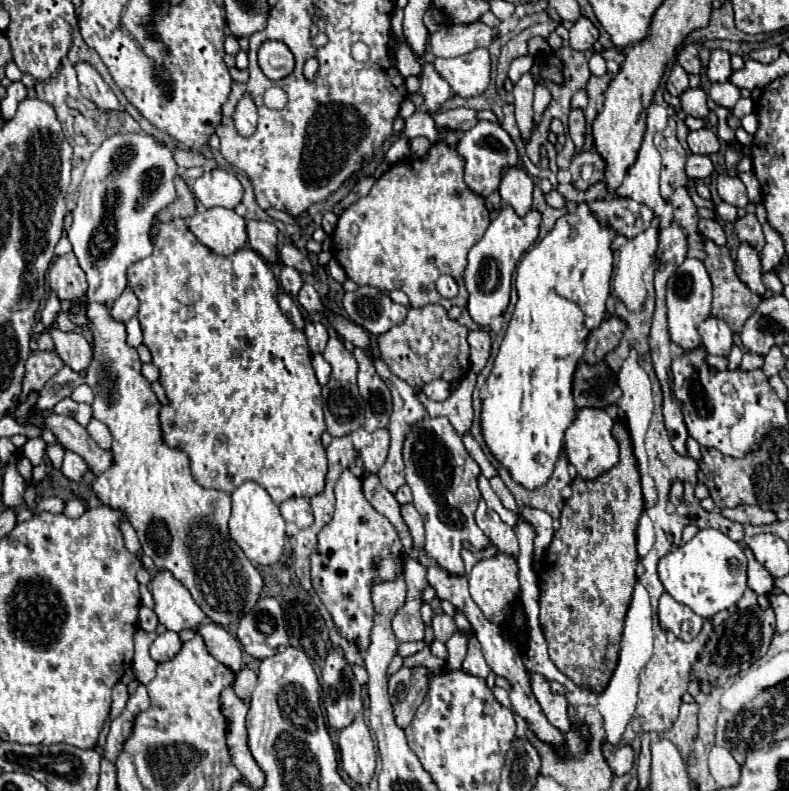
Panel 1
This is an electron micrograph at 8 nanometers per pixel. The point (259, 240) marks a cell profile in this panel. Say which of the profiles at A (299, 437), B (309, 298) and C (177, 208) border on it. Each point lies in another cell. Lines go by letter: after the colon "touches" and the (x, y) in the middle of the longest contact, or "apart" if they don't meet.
A: touches (258, 254)
B: apart
C: apart

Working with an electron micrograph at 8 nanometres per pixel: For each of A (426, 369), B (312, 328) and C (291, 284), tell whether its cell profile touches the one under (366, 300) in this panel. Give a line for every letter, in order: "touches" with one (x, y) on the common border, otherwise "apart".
A: touches (396, 325)
B: apart
C: apart

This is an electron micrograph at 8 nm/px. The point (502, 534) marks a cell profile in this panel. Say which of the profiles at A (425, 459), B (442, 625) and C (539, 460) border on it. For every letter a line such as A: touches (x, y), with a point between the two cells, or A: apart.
A: touches (474, 512)
B: apart
C: apart

